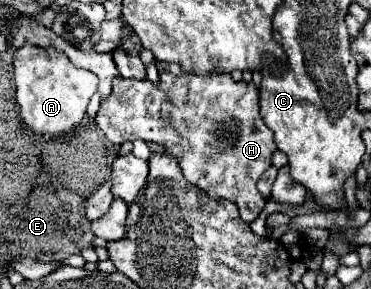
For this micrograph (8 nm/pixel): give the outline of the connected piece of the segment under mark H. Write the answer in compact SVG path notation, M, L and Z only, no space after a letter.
M156 62L160 82L152 84L148 80L126 80L118 78L114 82L114 90L108 98L102 98L96 124L106 134L106 138L114 144L122 144L128 140L152 140L166 146L168 154L180 160L182 172L186 180L198 188L202 188L210 196L226 198L238 204L240 216L246 222L252 222L262 212L266 200L256 190L258 178L272 166L272 154L276 152L274 132L268 130L260 116L260 104L258 104L258 90L250 82L246 84L236 82L230 74L186 74L178 64L168 62Z

